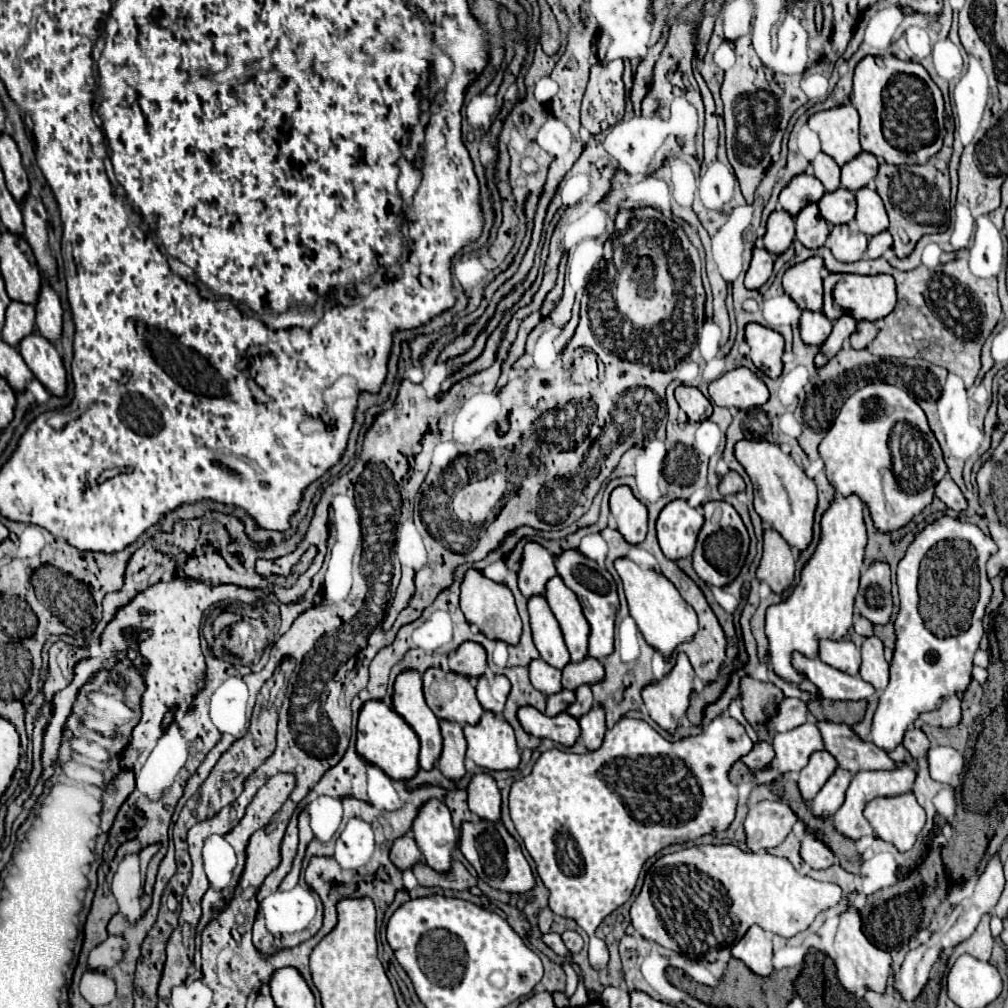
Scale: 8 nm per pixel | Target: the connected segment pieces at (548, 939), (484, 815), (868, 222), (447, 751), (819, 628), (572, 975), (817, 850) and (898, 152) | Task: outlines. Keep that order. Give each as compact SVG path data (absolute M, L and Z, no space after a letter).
M547 933L547 935L543 935L543 941L545 941L545 945L549 945L557 955L561 955L561 957L569 957L569 955L571 955L571 951L565 947L563 939L561 939L557 933Z
M489 773L473 775L467 795L471 813L485 821L501 821L501 791Z
M863 187L859 191L855 191L857 197L857 227L861 229L861 233L865 233L867 237L873 237L877 233L887 231L889 221L887 221L887 213L883 207L881 197L877 195L877 191L873 187Z
M441 721L443 733L443 753L437 761L437 769L451 781L459 781L465 775L465 737L463 729L457 723Z
M857 495L835 497L821 519L821 531L821 543L805 565L799 585L783 603L767 609L765 635L769 639L771 667L775 675L791 685L801 685L805 681L805 675L791 663L793 651L815 659L819 657L819 641L823 637L841 641L853 625L853 599L859 589L859 573L867 543L861 499Z
M563 965L563 969L565 969L565 973L567 973L567 987L565 987L565 997L569 999L569 997L575 993L577 985L579 985L579 975L575 973L575 969L573 969L571 965Z
M807 833L805 839L801 841L801 859L809 863L813 869L827 869L833 865L833 853L815 839L813 833Z
M893 55L887 57L865 57L855 67L853 77L853 93L851 103L859 111L861 117L861 147L863 151L881 157L889 165L923 165L941 151L943 133L945 133L945 107L943 95L939 87L933 83L929 73L919 63L905 63L895 59Z

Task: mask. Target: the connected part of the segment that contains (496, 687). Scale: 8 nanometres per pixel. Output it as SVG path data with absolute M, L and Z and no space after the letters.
M483 675L479 681L477 681L477 699L481 701L483 709L499 715L505 707L505 701L507 701L507 695L509 695L509 681L507 677L503 675L495 675L493 683L487 681L487 677Z

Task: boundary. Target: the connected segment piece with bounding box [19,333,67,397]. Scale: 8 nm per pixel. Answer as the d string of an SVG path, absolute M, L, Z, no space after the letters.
M39 333L27 335L19 345L19 353L25 359L27 367L33 371L35 379L41 381L51 395L65 397L67 371L57 349L49 341L45 341L45 337L41 337Z

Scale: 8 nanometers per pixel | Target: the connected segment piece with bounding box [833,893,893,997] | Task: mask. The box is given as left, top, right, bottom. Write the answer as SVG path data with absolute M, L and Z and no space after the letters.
M857 893L849 895L849 909L841 913L839 929L835 935L835 951L837 951L837 975L841 985L853 993L853 995L863 995L865 991L875 991L875 993L885 993L887 991L887 979L893 975L891 973L891 955L889 951L877 949L875 945L869 943L869 939L861 931L861 917L857 905L861 903L861 897Z

